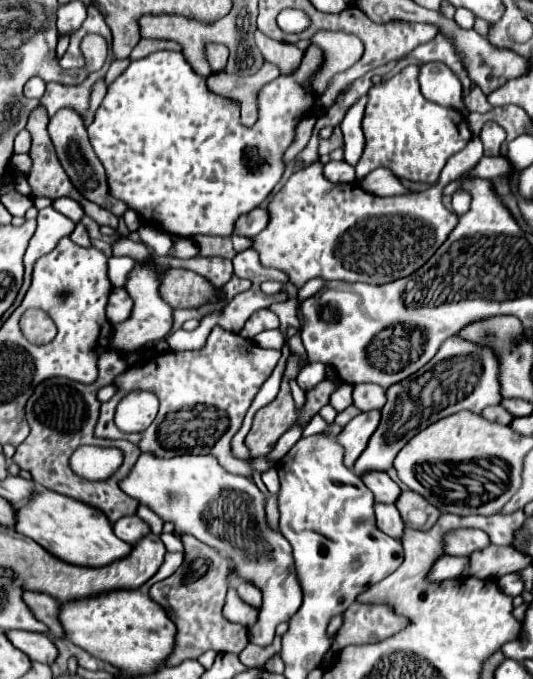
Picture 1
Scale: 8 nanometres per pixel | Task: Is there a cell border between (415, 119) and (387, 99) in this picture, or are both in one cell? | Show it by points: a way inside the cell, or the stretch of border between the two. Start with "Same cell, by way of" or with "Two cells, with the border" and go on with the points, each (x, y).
Same cell, by way of (397, 121)

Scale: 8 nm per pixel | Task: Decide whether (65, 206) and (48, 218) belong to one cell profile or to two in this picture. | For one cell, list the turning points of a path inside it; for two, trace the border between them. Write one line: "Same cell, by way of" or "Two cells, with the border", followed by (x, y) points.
Two cells, with the border (51, 205), (55, 210), (57, 210), (57, 212), (64, 214), (65, 216), (67, 216), (67, 218), (70, 218), (73, 222), (75, 222), (76, 225)

